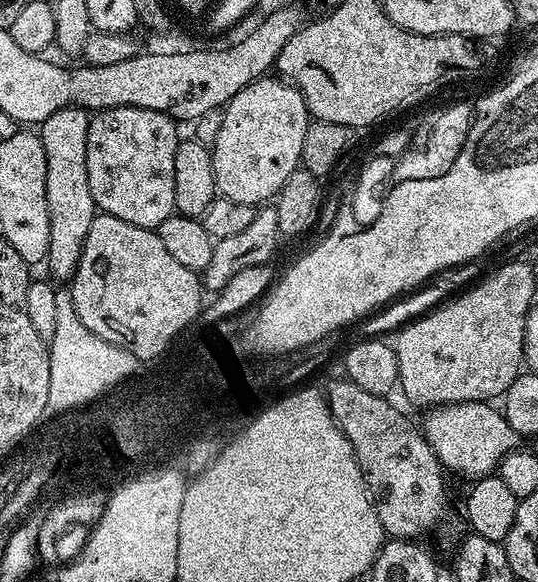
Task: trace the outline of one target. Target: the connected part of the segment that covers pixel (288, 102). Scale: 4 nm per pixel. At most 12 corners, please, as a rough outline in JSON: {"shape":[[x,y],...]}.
{"shape":[[268,74],[222,111],[216,193],[274,201],[309,123],[294,84]]}

